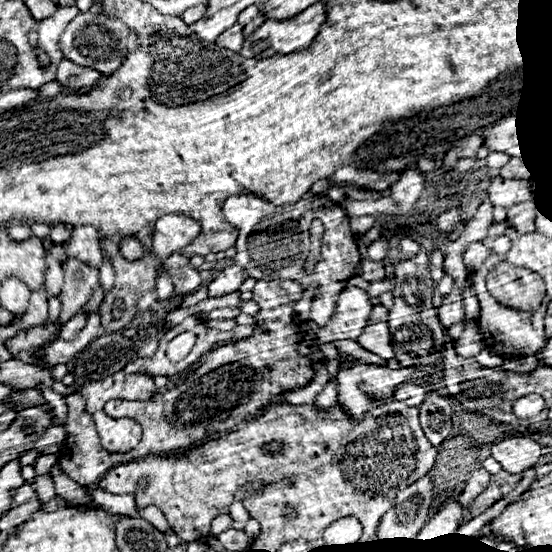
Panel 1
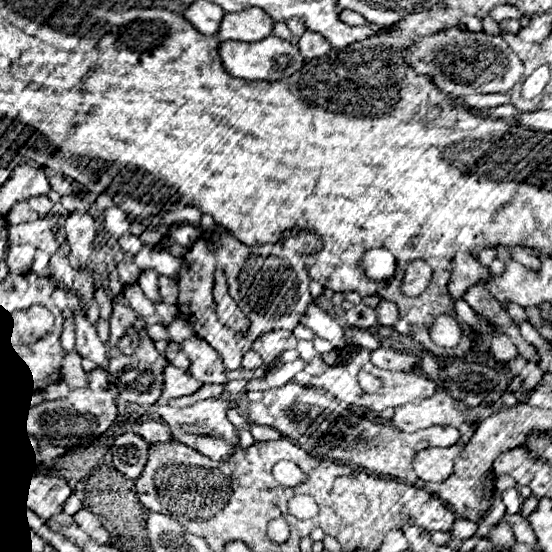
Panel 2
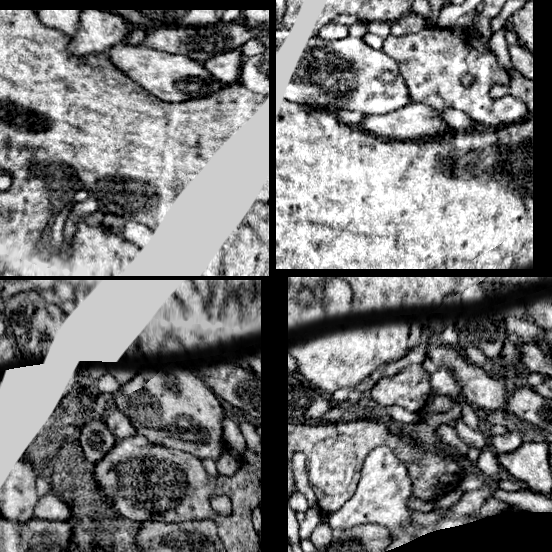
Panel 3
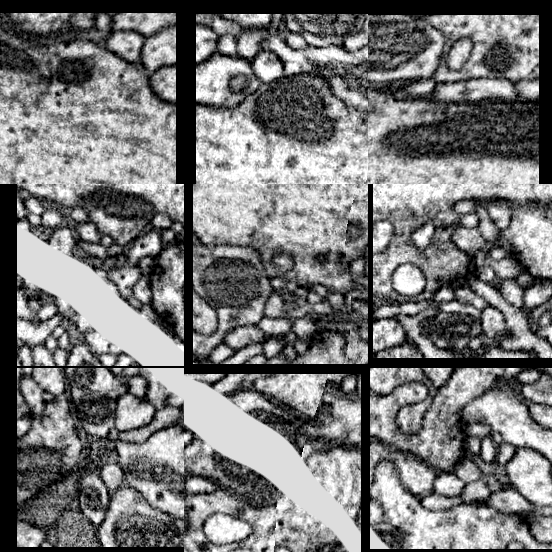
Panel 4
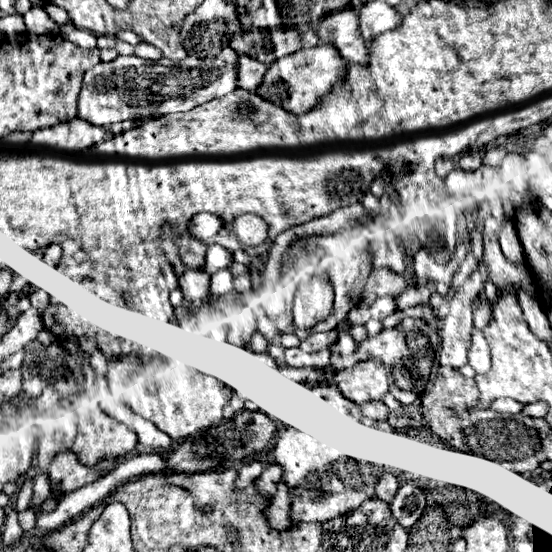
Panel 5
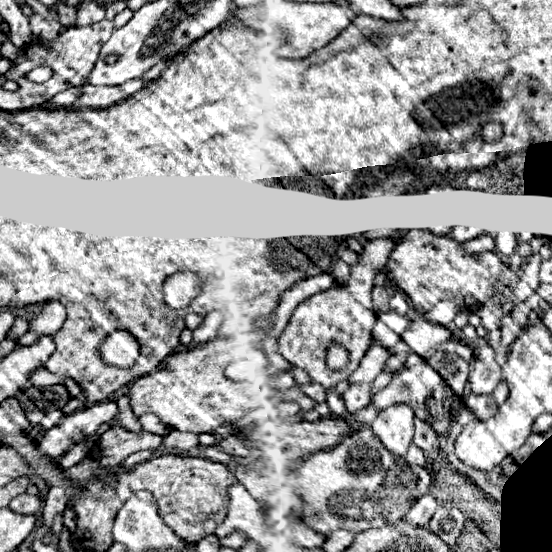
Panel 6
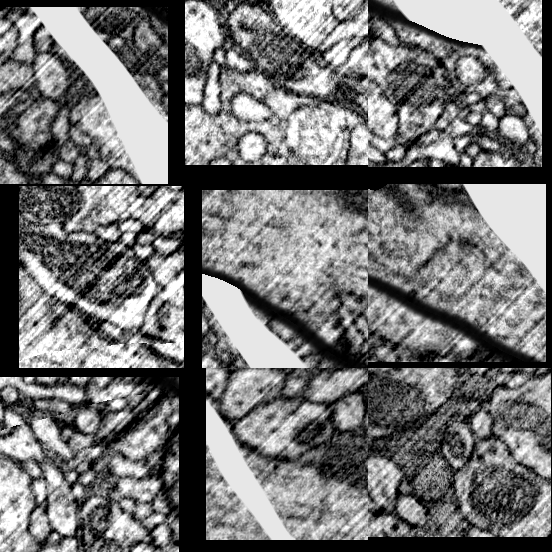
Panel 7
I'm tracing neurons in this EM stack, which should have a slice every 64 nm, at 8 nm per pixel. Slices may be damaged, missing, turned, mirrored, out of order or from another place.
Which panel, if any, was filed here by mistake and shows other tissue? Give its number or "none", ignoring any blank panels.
none

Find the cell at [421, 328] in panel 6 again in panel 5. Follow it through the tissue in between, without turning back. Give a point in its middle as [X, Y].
[417, 295]

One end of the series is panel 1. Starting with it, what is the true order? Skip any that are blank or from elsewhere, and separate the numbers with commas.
1, 2, 4, 7, 5, 3, 6

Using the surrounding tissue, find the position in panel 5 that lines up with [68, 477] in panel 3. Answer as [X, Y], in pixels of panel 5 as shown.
[431, 542]

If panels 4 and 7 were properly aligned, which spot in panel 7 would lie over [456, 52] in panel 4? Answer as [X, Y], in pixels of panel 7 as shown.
[158, 309]

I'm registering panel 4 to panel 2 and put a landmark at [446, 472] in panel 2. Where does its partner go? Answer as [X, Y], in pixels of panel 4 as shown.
[421, 429]

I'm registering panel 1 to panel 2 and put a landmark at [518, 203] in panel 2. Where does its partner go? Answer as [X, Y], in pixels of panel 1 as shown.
[17, 180]

